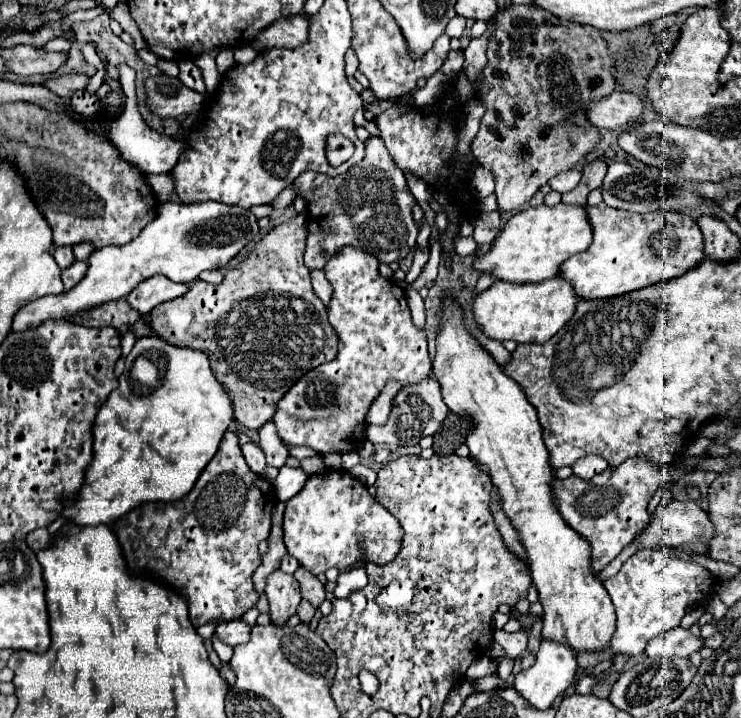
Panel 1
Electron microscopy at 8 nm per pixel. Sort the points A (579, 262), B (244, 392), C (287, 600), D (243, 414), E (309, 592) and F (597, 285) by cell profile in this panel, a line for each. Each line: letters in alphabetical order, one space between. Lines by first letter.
A F
B D
C
E

